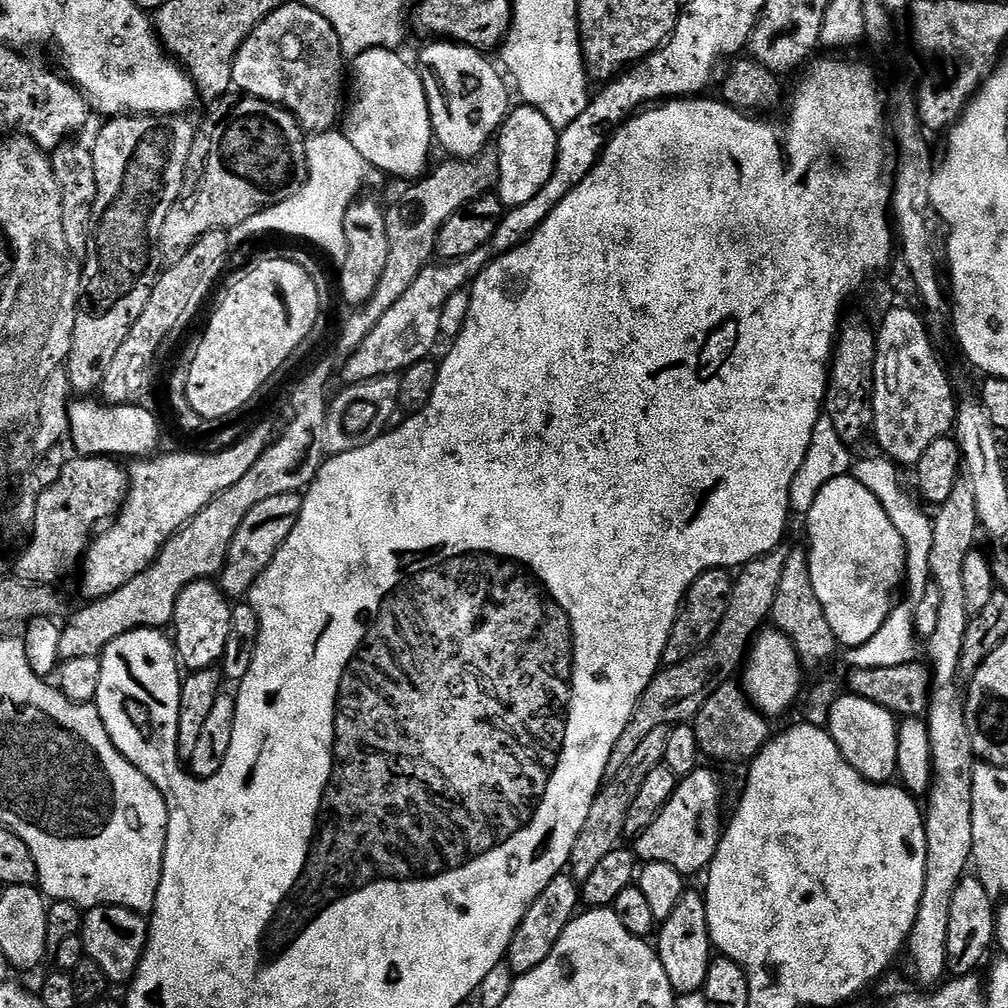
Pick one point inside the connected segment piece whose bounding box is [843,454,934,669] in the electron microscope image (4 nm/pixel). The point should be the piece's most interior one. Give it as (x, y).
(895, 643)

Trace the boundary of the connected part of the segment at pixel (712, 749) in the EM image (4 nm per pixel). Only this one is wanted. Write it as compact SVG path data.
M739 683L723 684L698 710L694 721L696 737L701 753L712 760L725 760L728 764L751 762L760 753L774 735L769 717L765 716L752 704Z

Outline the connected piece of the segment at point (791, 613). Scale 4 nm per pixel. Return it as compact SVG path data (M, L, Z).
M793 547L788 553L786 567L782 570L782 582L778 586L778 598L774 598L770 620L777 629L788 636L805 669L822 667L838 651L834 630L830 630L830 622L826 622L822 602L818 602L818 594L814 594L808 553L803 547Z

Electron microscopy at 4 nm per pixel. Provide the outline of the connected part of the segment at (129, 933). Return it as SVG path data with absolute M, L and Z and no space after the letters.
M113 904L89 908L84 912L84 927L79 936L84 939L85 957L102 966L108 976L109 985L127 986L132 983L148 945L148 920L141 913Z

